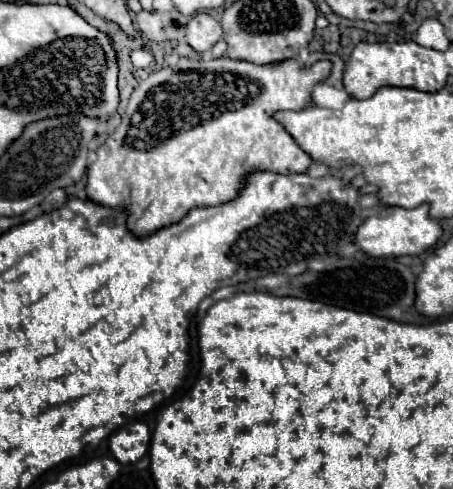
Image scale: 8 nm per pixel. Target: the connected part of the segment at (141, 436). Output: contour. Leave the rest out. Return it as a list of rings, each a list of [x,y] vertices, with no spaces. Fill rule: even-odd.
[[[132,421],[120,427],[110,437],[110,451],[120,463],[136,463],[150,449],[150,429],[142,421]]]

